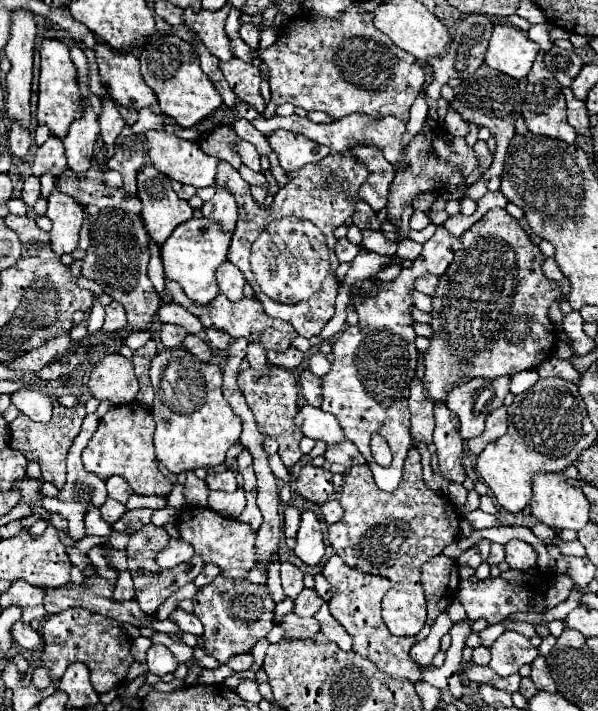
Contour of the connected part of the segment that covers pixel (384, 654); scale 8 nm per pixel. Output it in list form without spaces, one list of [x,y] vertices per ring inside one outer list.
[[[333,555],[327,561],[327,565],[323,567],[323,577],[331,583],[331,591],[333,591],[333,597],[329,601],[329,611],[339,621],[339,625],[353,637],[353,651],[371,659],[377,665],[377,669],[381,669],[383,673],[387,673],[391,677],[405,677],[413,683],[421,681],[423,679],[421,669],[411,659],[409,651],[417,641],[421,641],[429,635],[431,625],[425,623],[423,631],[417,633],[415,637],[391,635],[387,625],[383,625],[383,619],[381,619],[381,599],[389,589],[389,581],[385,581],[383,577],[377,577],[377,575],[361,573],[359,569],[345,565],[337,555]]]

